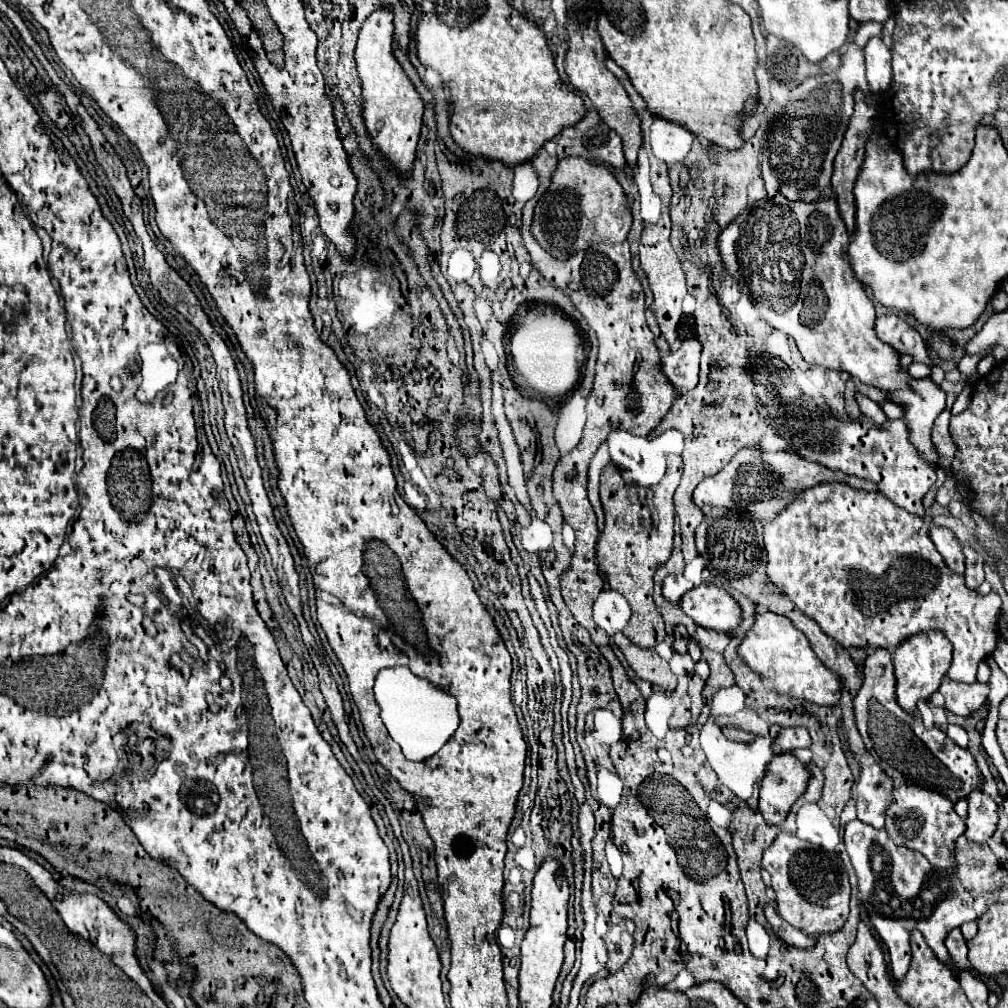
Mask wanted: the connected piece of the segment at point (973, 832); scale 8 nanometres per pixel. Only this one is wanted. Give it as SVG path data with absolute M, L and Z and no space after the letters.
M980 788L968 794L968 818L964 836L972 842L986 842L996 830L998 804Z

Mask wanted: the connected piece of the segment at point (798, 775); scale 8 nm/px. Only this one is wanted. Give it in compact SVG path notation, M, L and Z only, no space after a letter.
M790 752L772 758L760 784L760 812L768 824L786 820L790 806L806 790L808 778L808 770Z

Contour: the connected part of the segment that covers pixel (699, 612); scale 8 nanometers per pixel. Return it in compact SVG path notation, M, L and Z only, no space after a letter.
M700 584L694 590L688 590L682 596L680 606L684 614L702 628L732 632L740 624L738 602L724 588L712 584Z

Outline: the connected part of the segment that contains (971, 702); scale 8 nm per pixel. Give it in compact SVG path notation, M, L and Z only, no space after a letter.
M944 678L940 686L940 694L946 698L946 708L960 716L968 716L980 710L988 698L988 692L990 692L988 684L980 684L980 682L966 686L966 684L950 682L948 678Z

